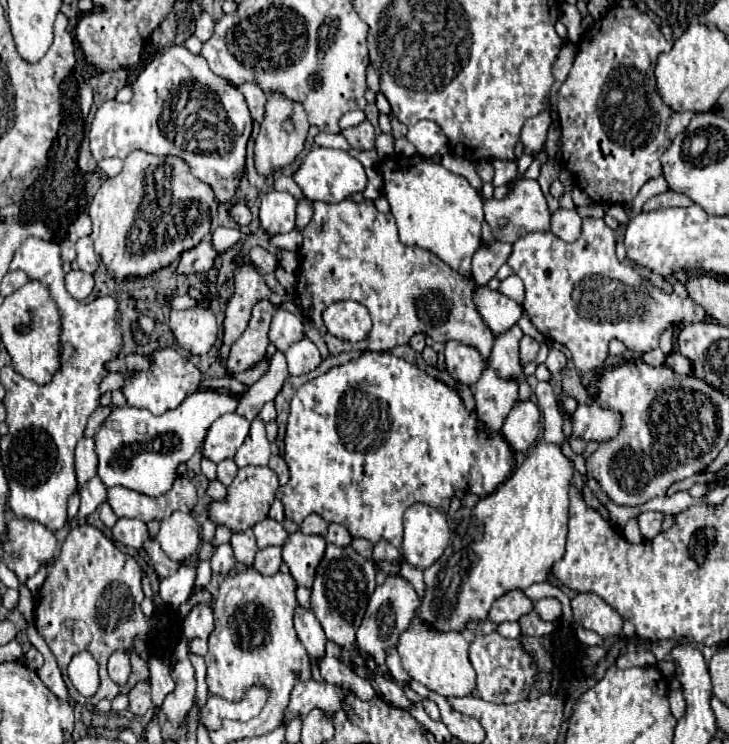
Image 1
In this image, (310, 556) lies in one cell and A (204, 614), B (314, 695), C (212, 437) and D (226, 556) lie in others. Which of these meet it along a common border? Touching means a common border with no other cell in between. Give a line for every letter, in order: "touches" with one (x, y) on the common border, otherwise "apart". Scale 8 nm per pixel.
A: apart
B: apart
C: apart
D: apart

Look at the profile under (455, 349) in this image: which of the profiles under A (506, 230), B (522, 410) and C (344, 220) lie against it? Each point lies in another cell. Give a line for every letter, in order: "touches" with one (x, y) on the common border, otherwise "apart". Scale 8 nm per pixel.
A: apart
B: apart
C: touches (470, 345)

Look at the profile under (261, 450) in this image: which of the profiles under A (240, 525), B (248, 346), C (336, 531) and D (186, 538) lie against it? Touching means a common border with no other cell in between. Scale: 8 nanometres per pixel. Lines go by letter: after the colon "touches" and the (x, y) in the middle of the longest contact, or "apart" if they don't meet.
A: touches (253, 464)
B: apart
C: apart
D: apart

